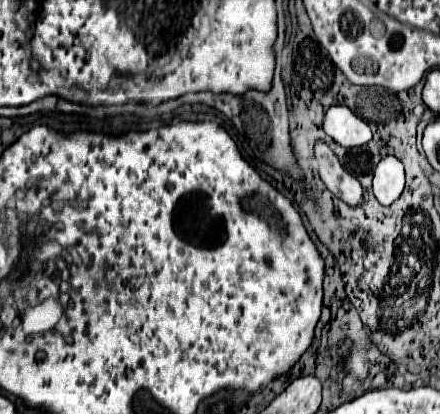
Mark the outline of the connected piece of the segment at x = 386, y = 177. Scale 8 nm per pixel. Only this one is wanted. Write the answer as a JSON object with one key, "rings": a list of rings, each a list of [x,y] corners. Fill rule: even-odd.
{"rings":[[[388,155],[374,171],[374,195],[382,205],[394,203],[404,189],[404,167],[402,163]]]}

